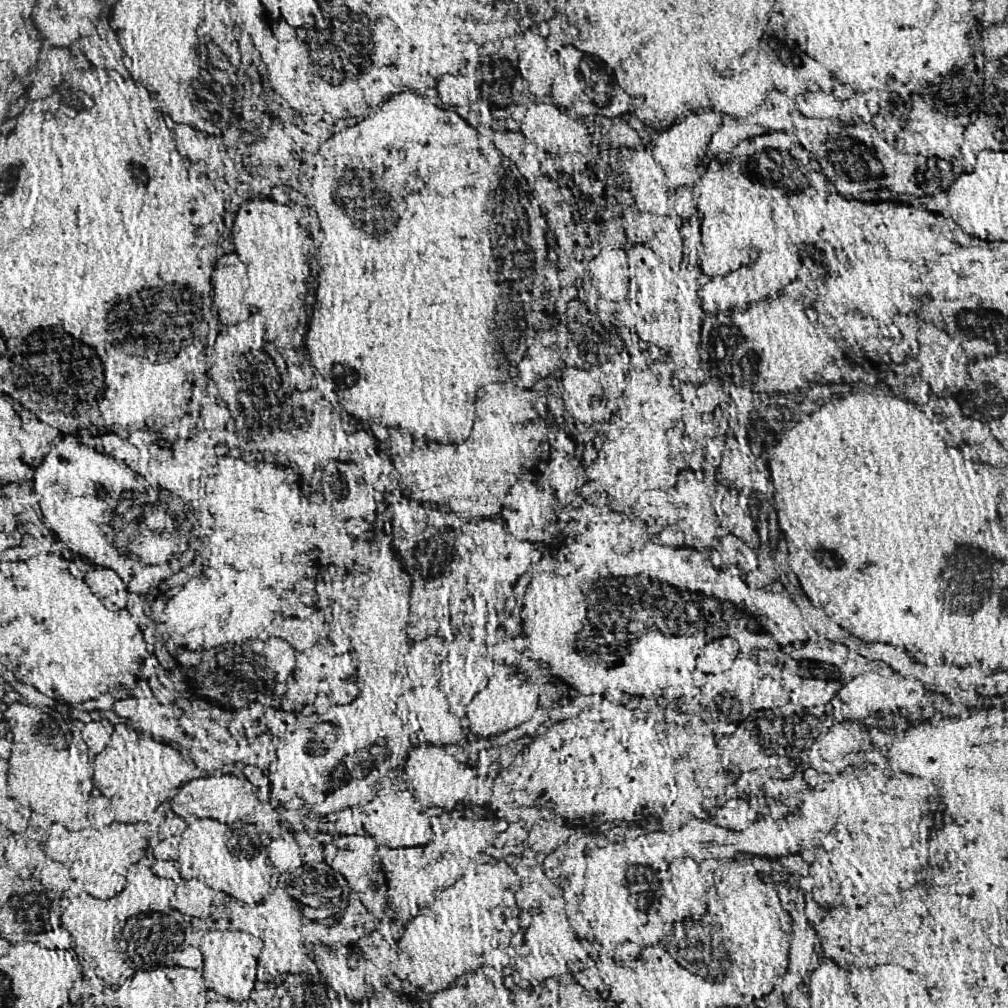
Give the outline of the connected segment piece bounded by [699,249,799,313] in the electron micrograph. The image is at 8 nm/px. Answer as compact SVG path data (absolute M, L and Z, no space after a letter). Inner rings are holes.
M761 251L761 257L745 267L739 267L737 271L723 275L723 277L705 277L702 273L699 283L699 303L705 313L728 313L733 310L742 310L752 304L759 303L771 295L775 294L777 289L785 287L789 281L795 279L799 263L789 261L777 251Z

